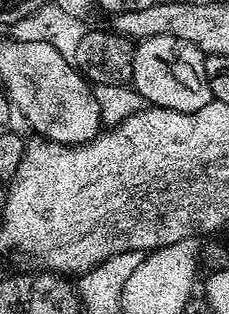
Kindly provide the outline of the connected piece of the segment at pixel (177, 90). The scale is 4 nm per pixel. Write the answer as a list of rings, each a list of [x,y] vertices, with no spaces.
[[[172,35],[149,37],[135,43],[133,57],[133,77],[130,86],[144,98],[147,105],[164,107],[174,111],[196,111],[213,102],[209,81],[207,80],[207,60],[202,51],[198,51],[189,41],[181,41]]]

